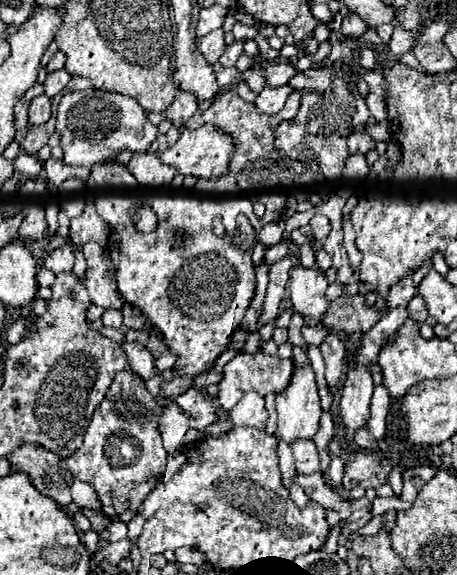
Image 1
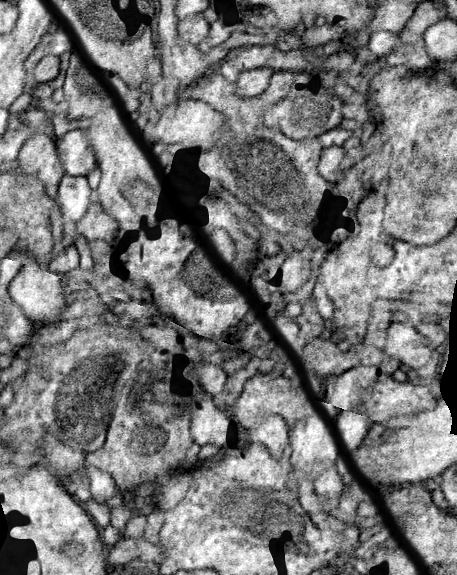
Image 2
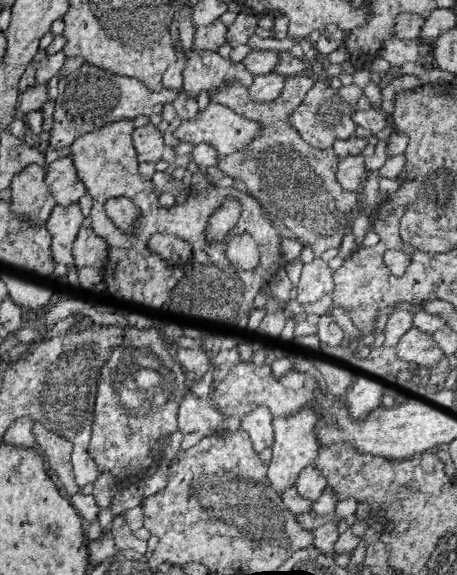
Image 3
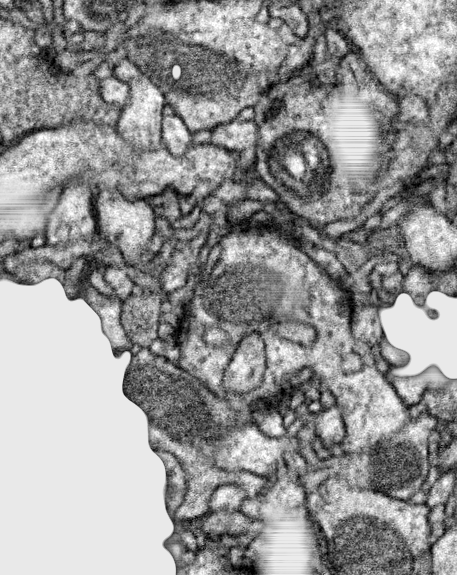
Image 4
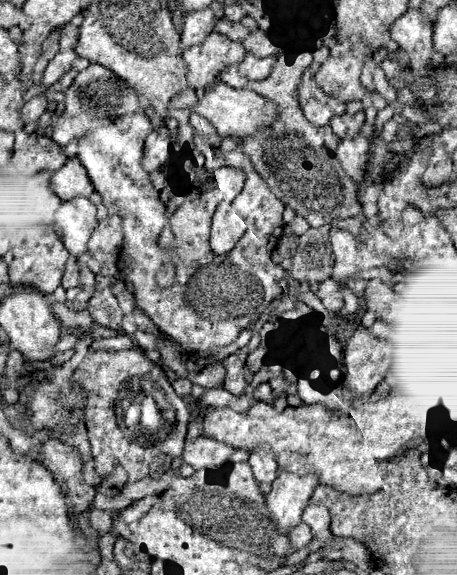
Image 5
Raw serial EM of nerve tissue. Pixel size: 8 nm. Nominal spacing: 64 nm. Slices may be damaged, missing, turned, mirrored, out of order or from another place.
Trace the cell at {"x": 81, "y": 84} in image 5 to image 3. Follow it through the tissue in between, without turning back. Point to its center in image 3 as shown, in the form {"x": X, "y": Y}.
{"x": 88, "y": 100}

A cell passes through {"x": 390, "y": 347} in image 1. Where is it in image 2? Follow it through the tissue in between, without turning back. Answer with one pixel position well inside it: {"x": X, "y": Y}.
{"x": 388, "y": 398}

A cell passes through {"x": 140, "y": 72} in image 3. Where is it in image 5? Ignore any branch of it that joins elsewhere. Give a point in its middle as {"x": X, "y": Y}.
{"x": 133, "y": 27}

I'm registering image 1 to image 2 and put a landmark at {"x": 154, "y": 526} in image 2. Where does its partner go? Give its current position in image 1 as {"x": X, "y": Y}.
{"x": 133, "y": 532}

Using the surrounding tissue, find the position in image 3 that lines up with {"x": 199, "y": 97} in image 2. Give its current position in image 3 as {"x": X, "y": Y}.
{"x": 219, "y": 101}

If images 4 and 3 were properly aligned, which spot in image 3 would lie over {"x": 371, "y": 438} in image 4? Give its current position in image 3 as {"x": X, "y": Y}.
{"x": 108, "y": 128}

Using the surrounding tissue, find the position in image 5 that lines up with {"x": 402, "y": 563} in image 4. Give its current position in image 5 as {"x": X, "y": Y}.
{"x": 110, "y": 2}

